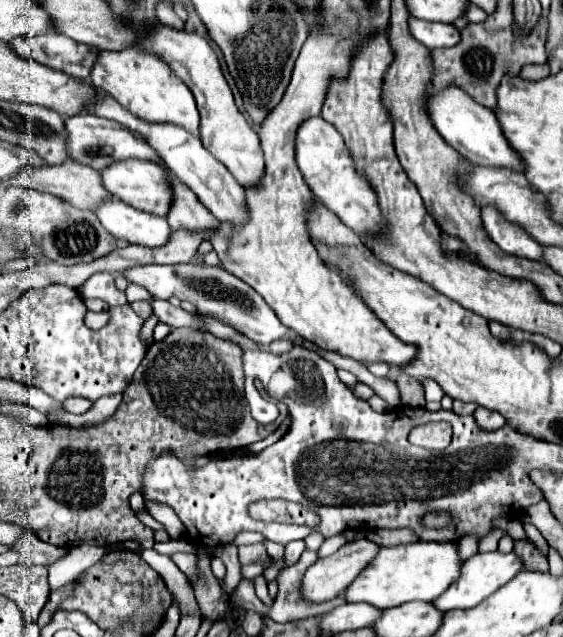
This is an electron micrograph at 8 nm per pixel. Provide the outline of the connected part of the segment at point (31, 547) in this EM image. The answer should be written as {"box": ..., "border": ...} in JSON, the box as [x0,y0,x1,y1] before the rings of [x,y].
{"box":[16,530,68,566],"border":[[[26,530],[26,536],[22,538],[22,542],[16,546],[20,550],[22,562],[24,564],[42,564],[42,566],[50,566],[56,560],[60,560],[62,556],[68,554],[66,546],[54,546],[48,542],[42,542],[32,530]]]}

